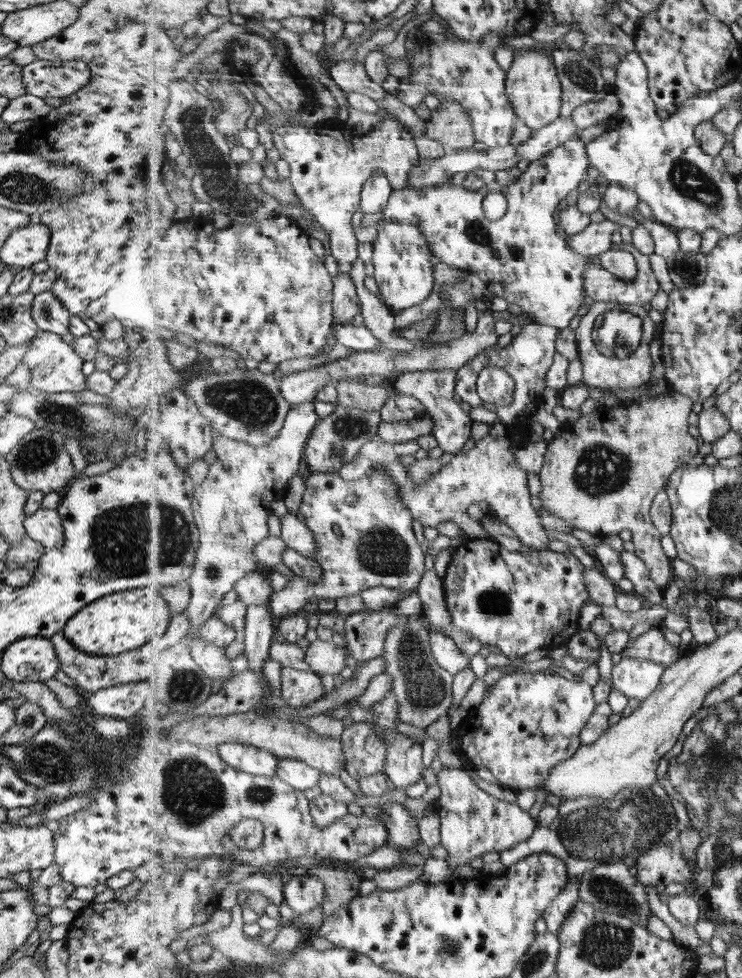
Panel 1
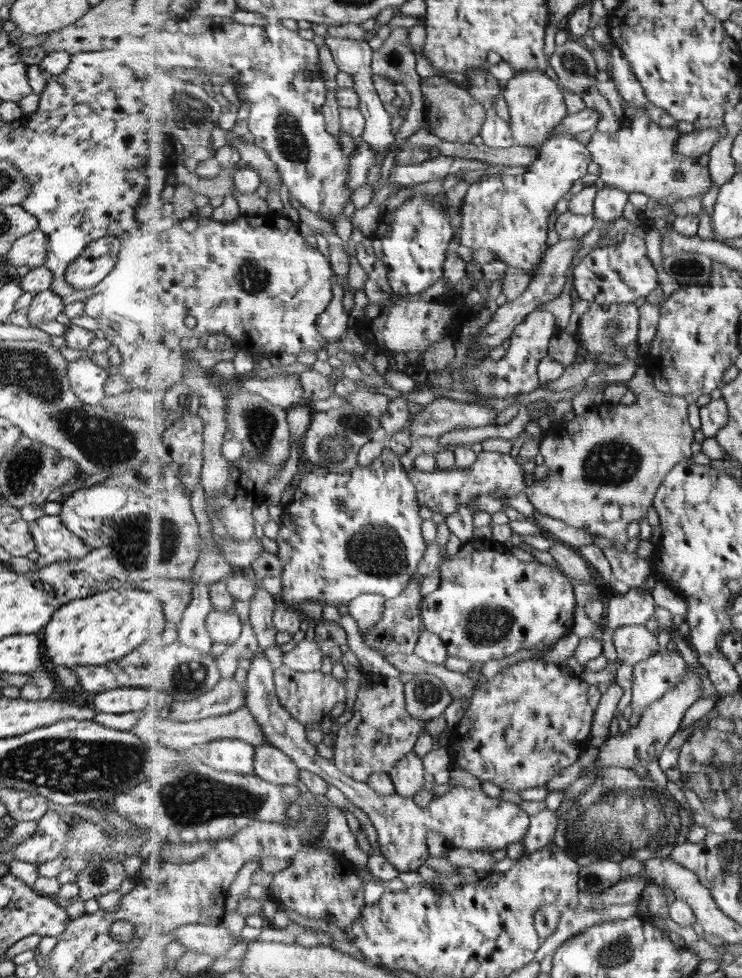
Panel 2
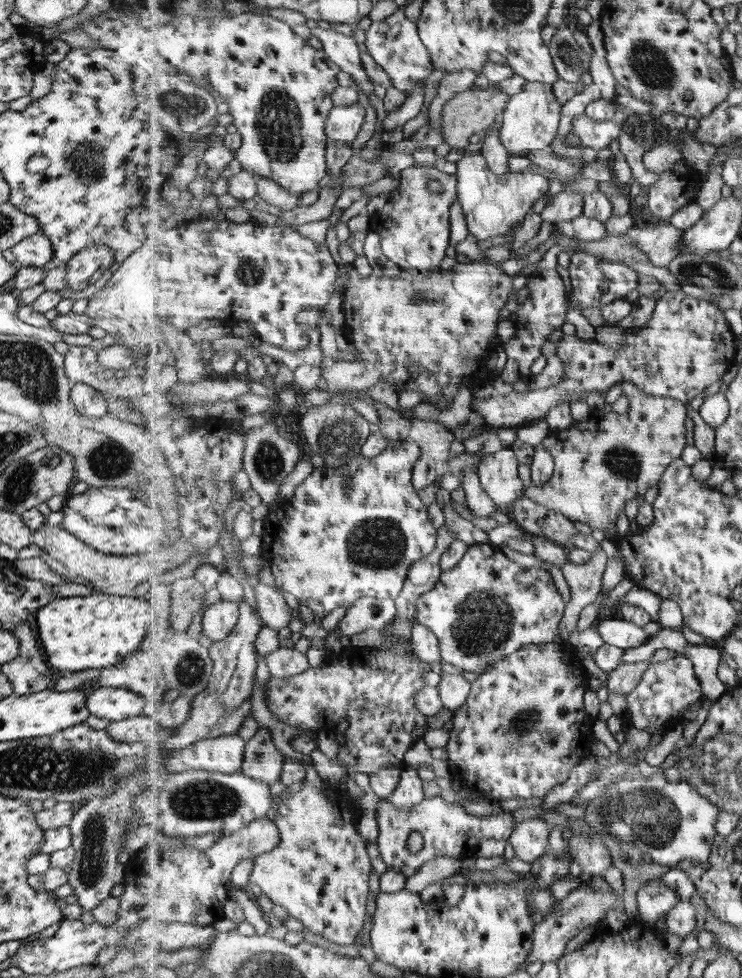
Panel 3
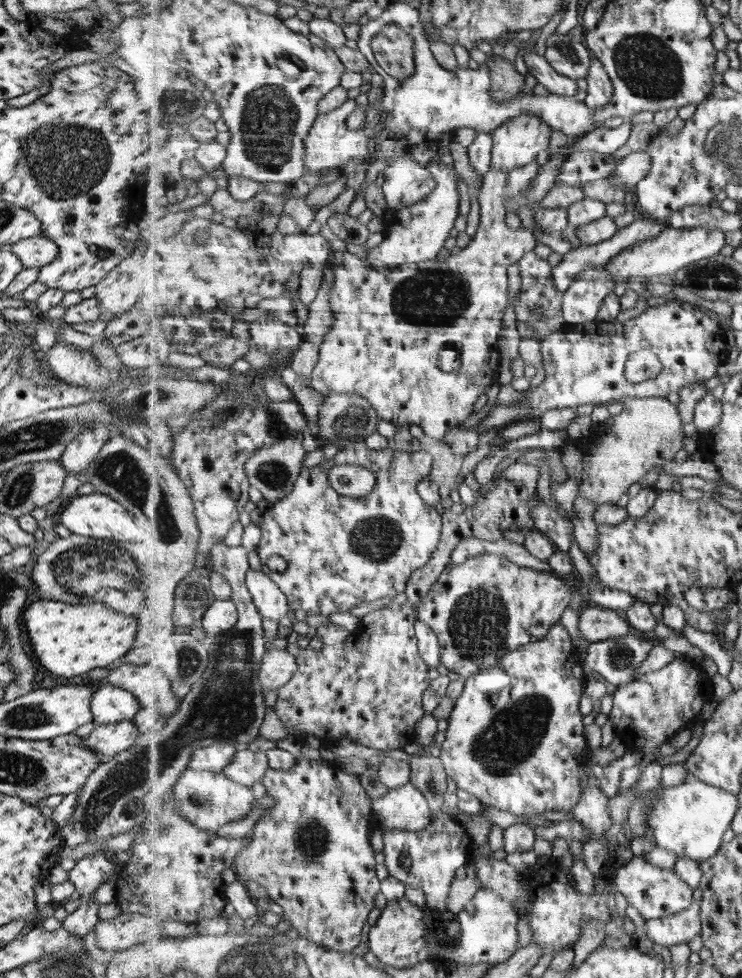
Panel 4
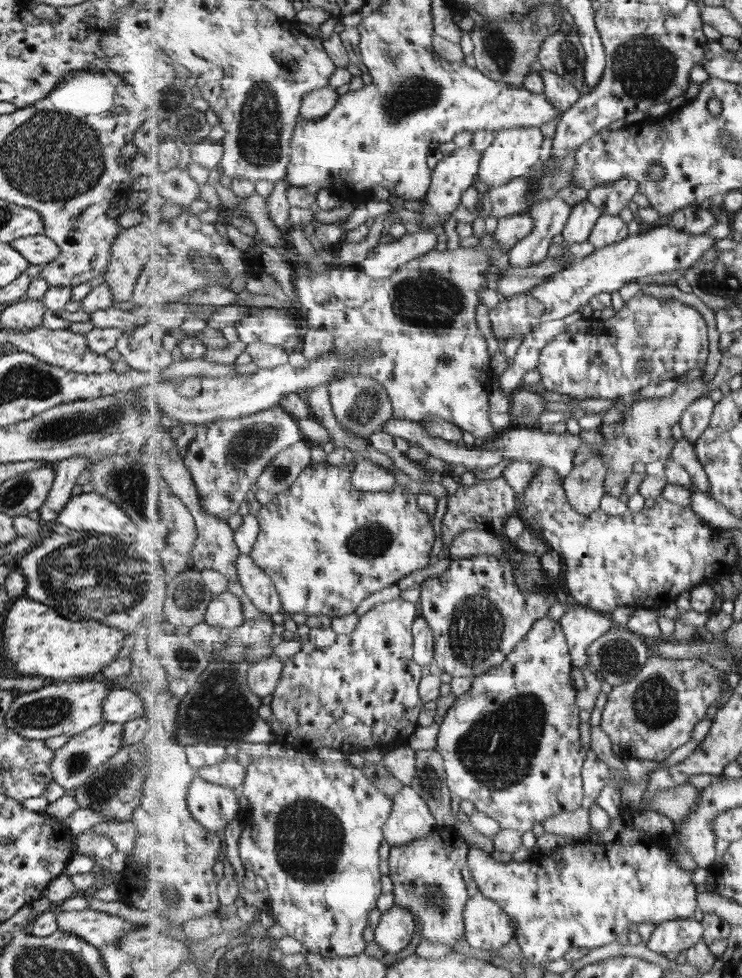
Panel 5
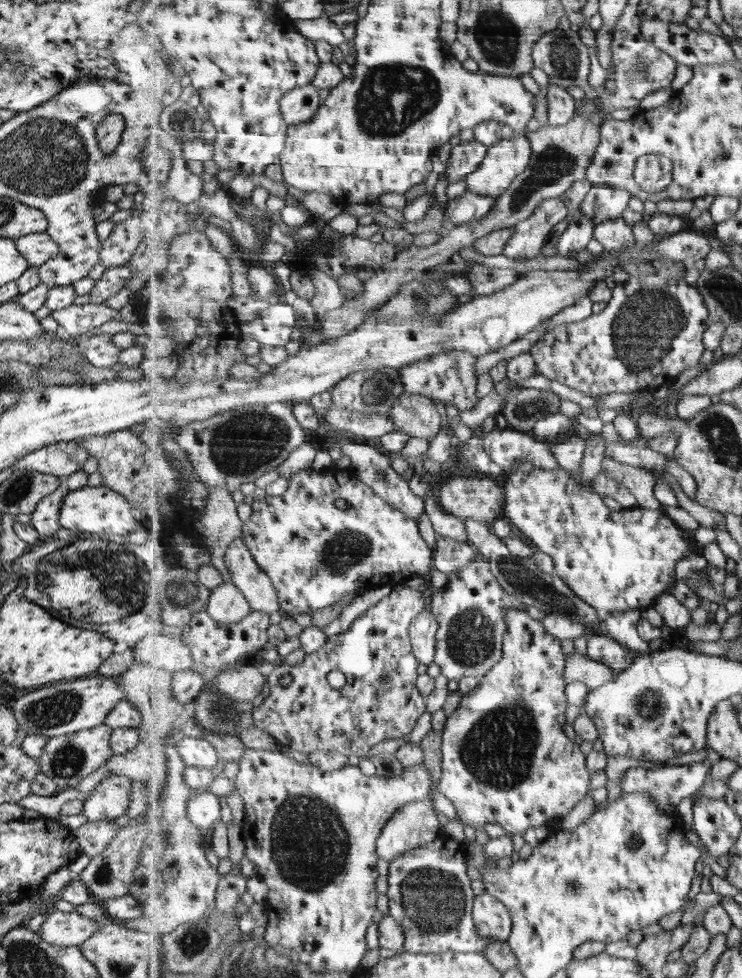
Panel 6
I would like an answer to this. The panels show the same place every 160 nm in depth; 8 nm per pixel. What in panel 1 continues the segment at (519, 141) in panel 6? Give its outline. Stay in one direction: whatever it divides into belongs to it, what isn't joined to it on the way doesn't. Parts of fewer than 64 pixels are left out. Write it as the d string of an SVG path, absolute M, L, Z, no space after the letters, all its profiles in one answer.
M519 49L513 67L506 73L506 89L518 118L532 132L551 124L562 113L561 80L549 49Z

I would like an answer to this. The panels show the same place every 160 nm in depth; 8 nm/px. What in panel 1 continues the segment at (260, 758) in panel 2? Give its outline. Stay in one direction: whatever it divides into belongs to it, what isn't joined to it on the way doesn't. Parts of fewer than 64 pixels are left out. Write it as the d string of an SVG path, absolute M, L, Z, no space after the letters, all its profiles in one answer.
M280 758L279 770L277 770L277 777L281 781L288 783L293 788L299 790L309 790L309 788L320 787L319 780L323 774L309 766L309 764L297 760L296 758Z

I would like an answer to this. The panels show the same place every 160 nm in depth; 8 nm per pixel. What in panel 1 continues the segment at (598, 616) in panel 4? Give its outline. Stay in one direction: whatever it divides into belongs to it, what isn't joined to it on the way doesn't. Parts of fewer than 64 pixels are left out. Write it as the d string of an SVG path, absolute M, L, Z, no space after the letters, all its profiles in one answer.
M659 626L631 639L622 650L622 656L652 660L667 667L674 665L683 654L682 647L673 647L665 640Z

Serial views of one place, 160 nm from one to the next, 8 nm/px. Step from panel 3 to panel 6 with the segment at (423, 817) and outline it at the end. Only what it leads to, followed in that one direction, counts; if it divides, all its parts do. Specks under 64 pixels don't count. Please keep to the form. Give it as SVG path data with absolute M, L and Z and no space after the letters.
M447 837L447 840L437 839L429 845L408 850L389 864L388 875L388 906L389 914L396 918L404 927L406 943L403 950L417 954L441 954L445 952L481 953L493 939L481 936L475 924L474 902L476 899L471 878L467 868L467 844L458 843Z

